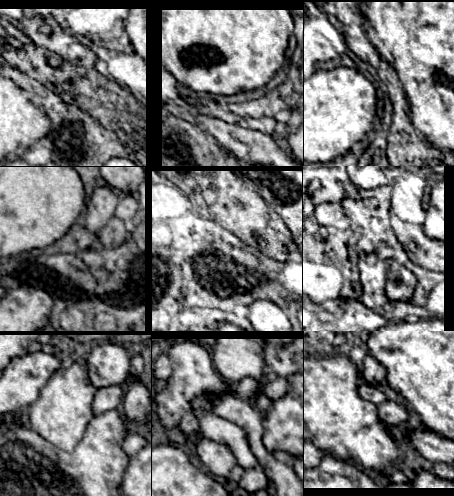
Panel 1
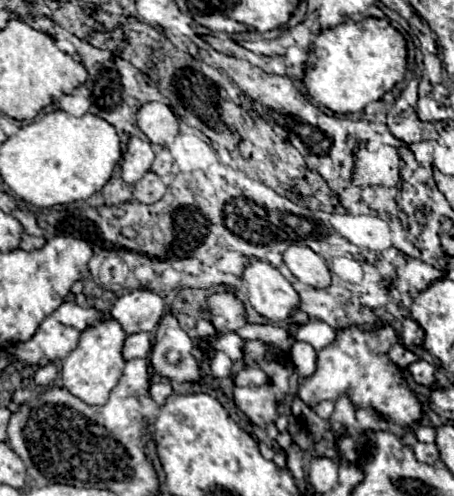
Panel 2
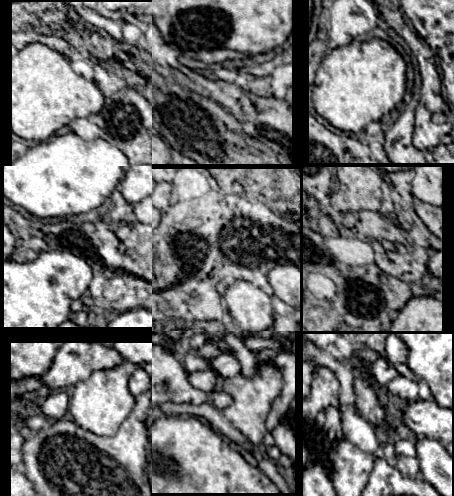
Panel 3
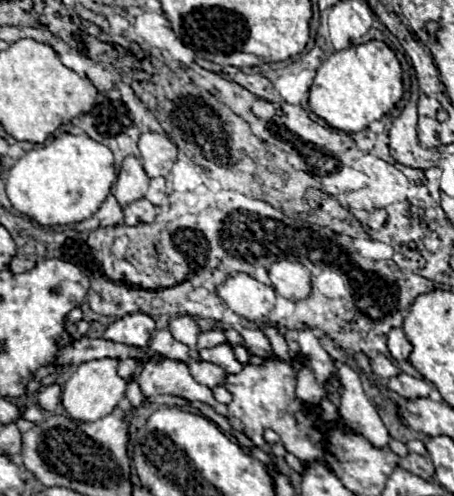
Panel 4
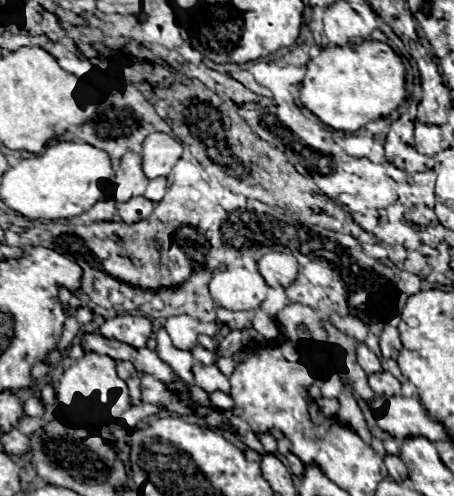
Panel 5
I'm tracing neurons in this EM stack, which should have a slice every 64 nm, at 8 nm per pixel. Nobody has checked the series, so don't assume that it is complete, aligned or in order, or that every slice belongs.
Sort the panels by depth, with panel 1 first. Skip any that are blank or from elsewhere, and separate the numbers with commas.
1, 2, 3, 4, 5

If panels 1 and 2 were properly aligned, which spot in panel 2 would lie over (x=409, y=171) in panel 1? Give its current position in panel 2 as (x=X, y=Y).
(x=451, y=125)

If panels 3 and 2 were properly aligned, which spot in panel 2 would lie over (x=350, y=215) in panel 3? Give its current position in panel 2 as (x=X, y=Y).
(x=370, y=192)

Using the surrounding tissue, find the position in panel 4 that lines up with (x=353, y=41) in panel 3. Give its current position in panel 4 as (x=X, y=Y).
(x=348, y=45)

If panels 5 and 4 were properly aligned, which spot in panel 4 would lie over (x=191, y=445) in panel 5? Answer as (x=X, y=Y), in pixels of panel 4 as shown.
(x=186, y=432)

